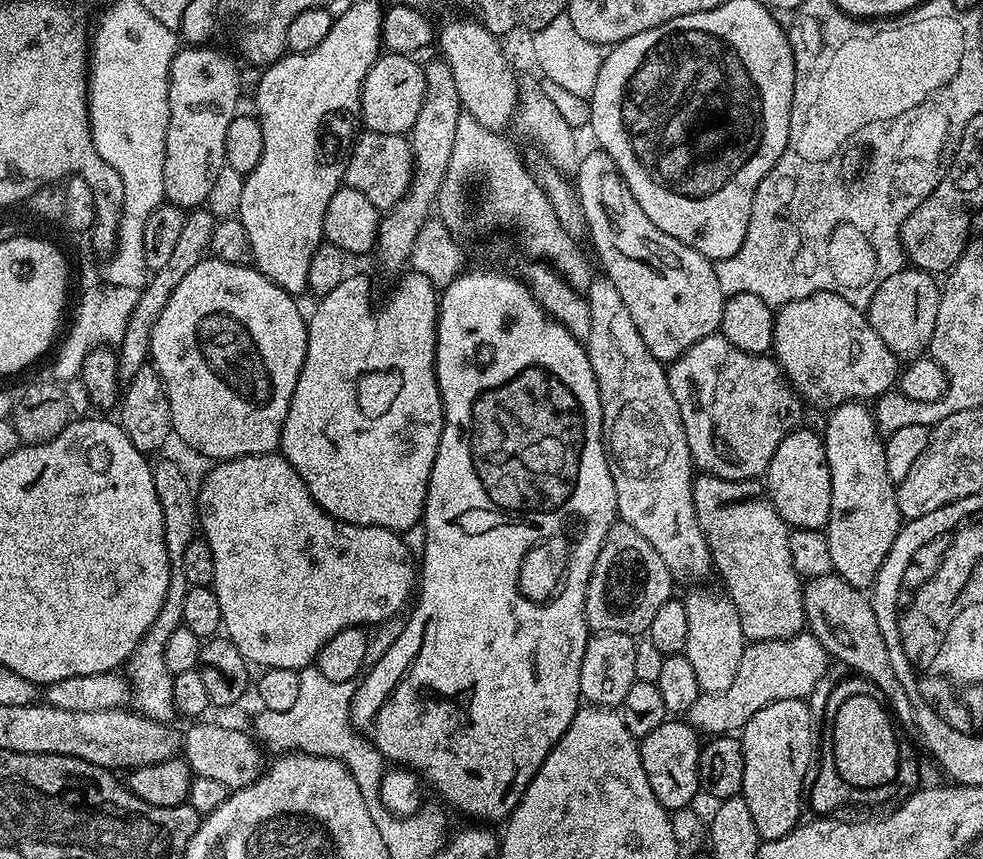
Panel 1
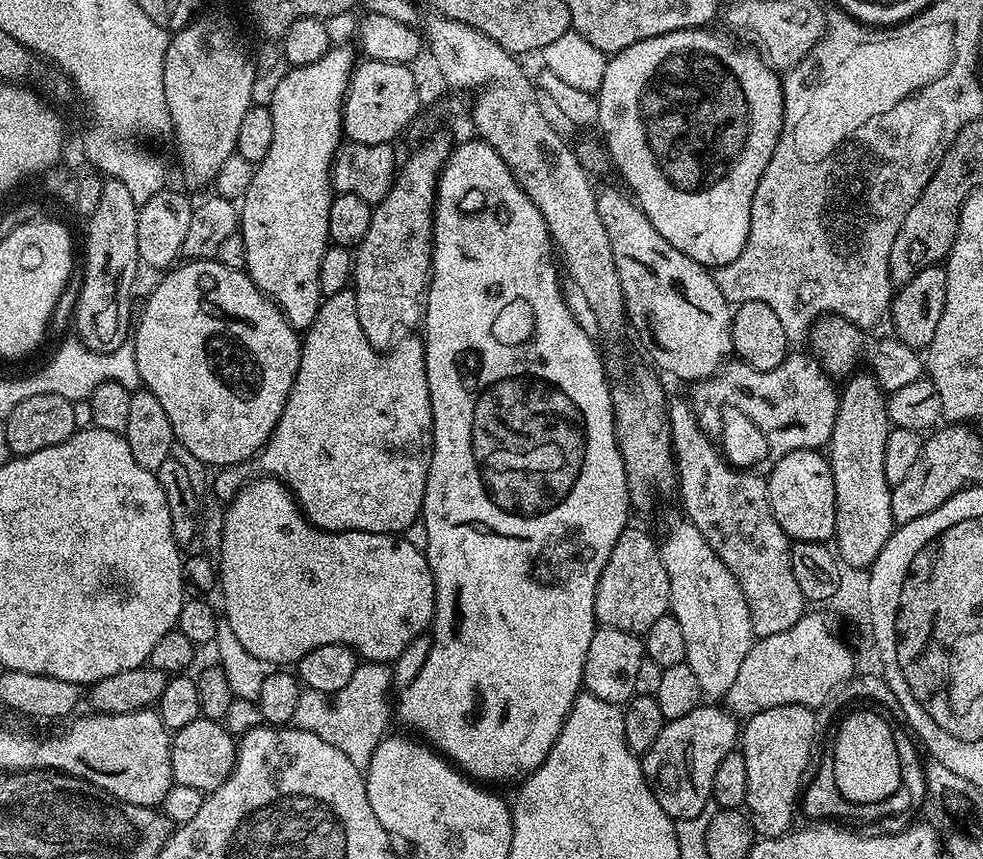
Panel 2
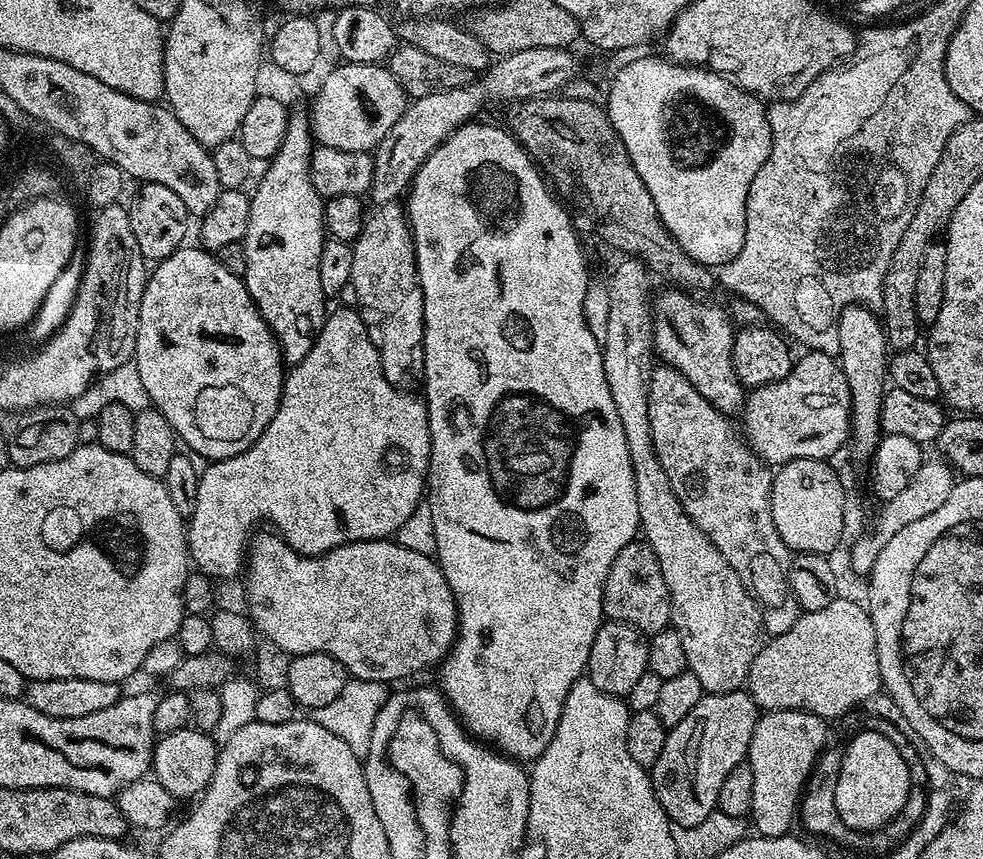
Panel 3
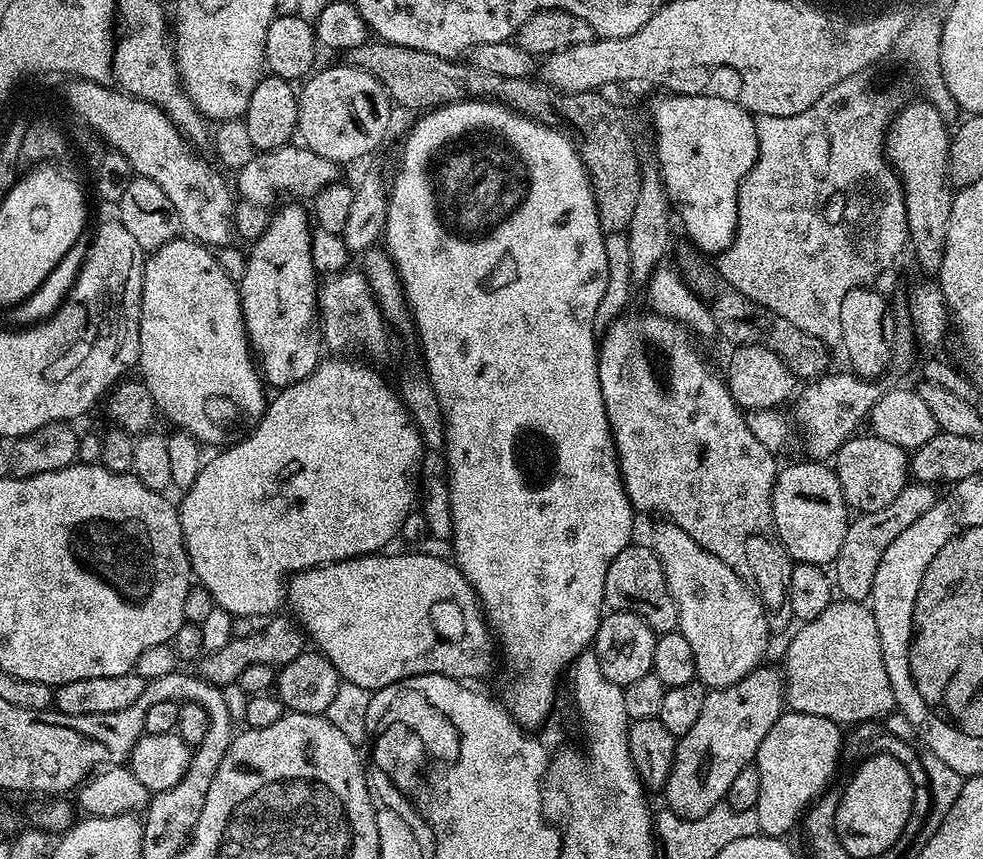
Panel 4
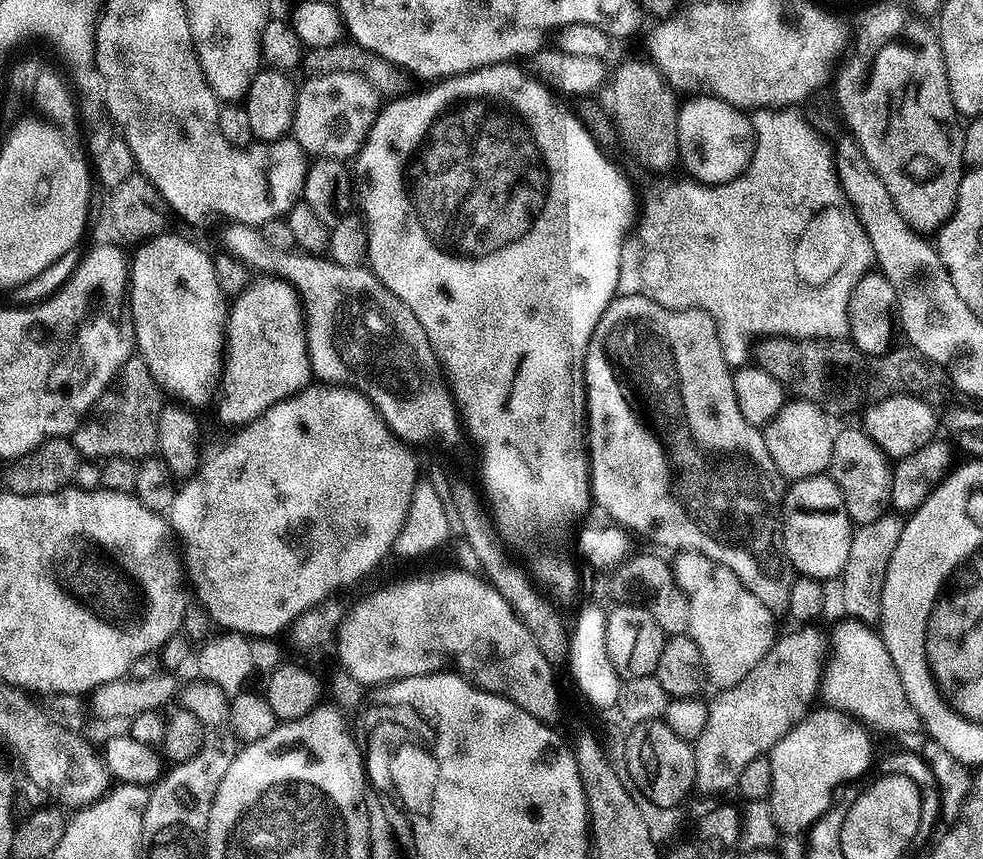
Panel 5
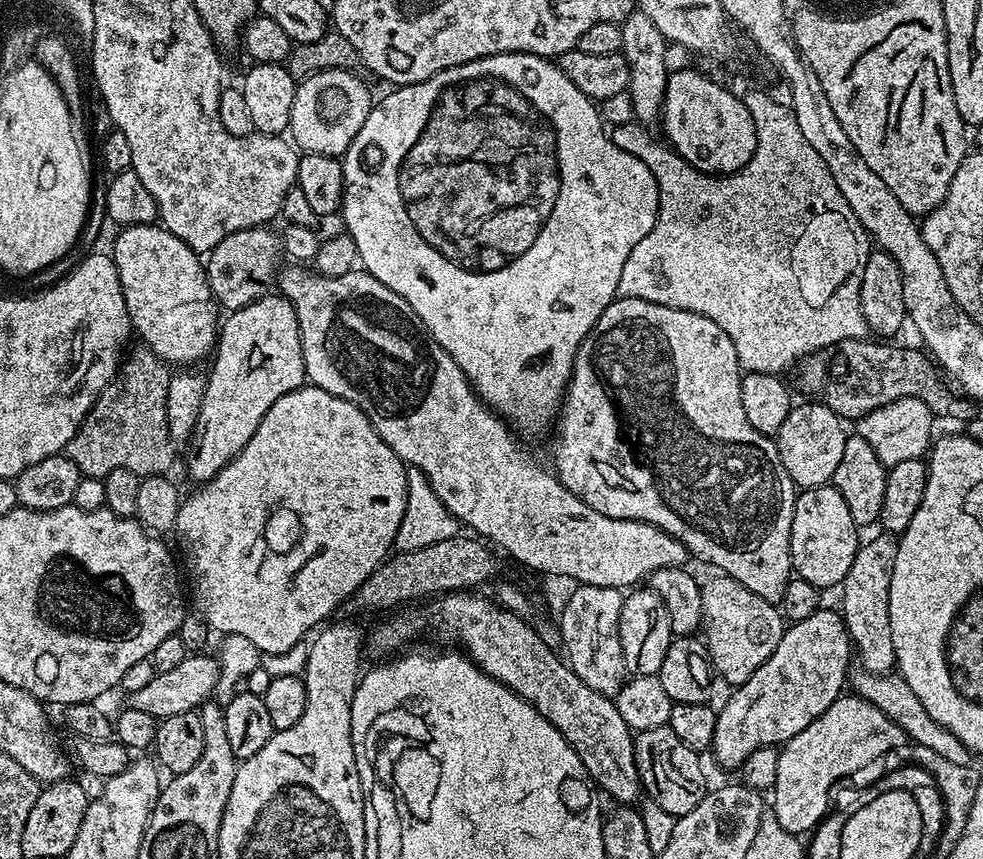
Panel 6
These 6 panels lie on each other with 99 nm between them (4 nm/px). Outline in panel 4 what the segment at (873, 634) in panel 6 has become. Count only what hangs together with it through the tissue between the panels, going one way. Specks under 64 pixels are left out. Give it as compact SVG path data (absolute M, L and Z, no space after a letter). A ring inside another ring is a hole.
M910 482L904 487L902 494L898 494L894 502L890 502L890 506L877 512L857 515L849 523L846 538L842 538L842 550L838 550L834 561L835 591L846 600L867 601L872 595L874 574L878 570L878 562L882 562L882 554L886 554L886 546L890 546L890 542L894 542L894 538L898 538L898 534L902 534L906 526L918 522L918 518L922 518L926 510L936 505L937 499L938 492L933 485Z

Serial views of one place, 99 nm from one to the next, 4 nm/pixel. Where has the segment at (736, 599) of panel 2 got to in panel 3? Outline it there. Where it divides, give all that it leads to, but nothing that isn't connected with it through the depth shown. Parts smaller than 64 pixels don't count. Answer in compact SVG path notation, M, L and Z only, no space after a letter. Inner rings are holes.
M624 258L612 272L612 281L606 284L610 318L606 318L606 338L602 342L604 353L604 373L606 386L610 386L610 398L614 398L614 406L618 410L618 418L622 418L622 430L628 443L627 459L634 470L634 490L638 498L639 531L643 539L658 558L658 566L662 570L662 578L666 578L666 590L670 594L672 607L671 627L682 634L682 647L686 649L688 671L702 682L705 693L734 692L747 681L750 662L762 647L762 625L760 622L760 605L753 600L746 586L734 574L730 562L718 554L714 542L694 526L694 522L682 510L666 470L656 457L652 446L652 431L648 414L648 382L654 371L654 349L652 347L652 306L648 296L648 276L650 269L639 258Z

